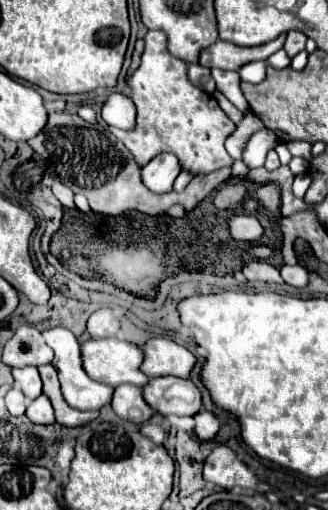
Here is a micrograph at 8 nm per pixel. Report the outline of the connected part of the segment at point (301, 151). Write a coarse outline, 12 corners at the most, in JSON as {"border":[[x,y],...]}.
{"border":[[289,141],[292,156],[310,161],[312,144],[306,141]]}

